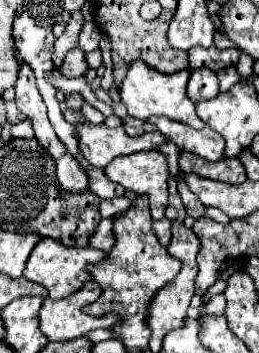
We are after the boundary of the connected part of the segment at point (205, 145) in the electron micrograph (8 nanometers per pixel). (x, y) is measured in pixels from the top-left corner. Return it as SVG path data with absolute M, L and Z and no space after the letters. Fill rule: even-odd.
M150 117L150 123L156 125L156 129L172 141L180 151L196 153L198 157L206 161L220 161L224 159L224 139L214 129L192 129L184 123L172 121L168 117Z

